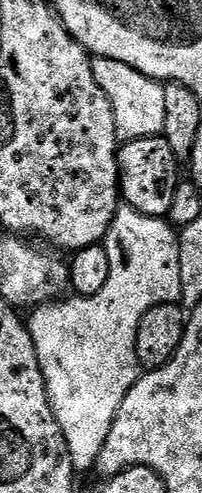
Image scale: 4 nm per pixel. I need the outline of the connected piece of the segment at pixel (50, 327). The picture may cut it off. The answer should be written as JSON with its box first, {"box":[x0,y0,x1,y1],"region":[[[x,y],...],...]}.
{"box":[27,203,181,474],"region":[[[124,203],[118,204],[117,214],[115,215],[115,219],[111,219],[111,227],[107,231],[103,244],[107,251],[107,259],[111,262],[111,272],[107,279],[107,287],[103,287],[103,291],[99,291],[99,295],[95,295],[94,297],[79,297],[73,295],[68,299],[51,301],[47,305],[38,305],[27,317],[29,334],[35,343],[35,355],[39,359],[39,367],[43,371],[45,390],[49,396],[49,402],[53,408],[55,419],[63,431],[63,439],[67,439],[67,451],[71,455],[74,470],[76,470],[78,474],[85,473],[88,469],[92,470],[94,466],[96,466],[103,443],[111,431],[113,420],[119,411],[119,407],[123,403],[123,399],[127,395],[127,391],[131,391],[131,387],[134,383],[141,378],[143,370],[137,358],[137,352],[135,351],[135,339],[137,338],[139,323],[143,319],[143,315],[147,315],[147,311],[151,311],[151,307],[155,307],[156,305],[176,305],[181,299],[181,272],[179,271],[179,251],[181,250],[181,243],[178,230],[174,229],[173,226],[169,224],[168,220],[160,217],[152,217],[151,215],[143,215],[139,211],[135,211],[135,207],[131,207]]]}

